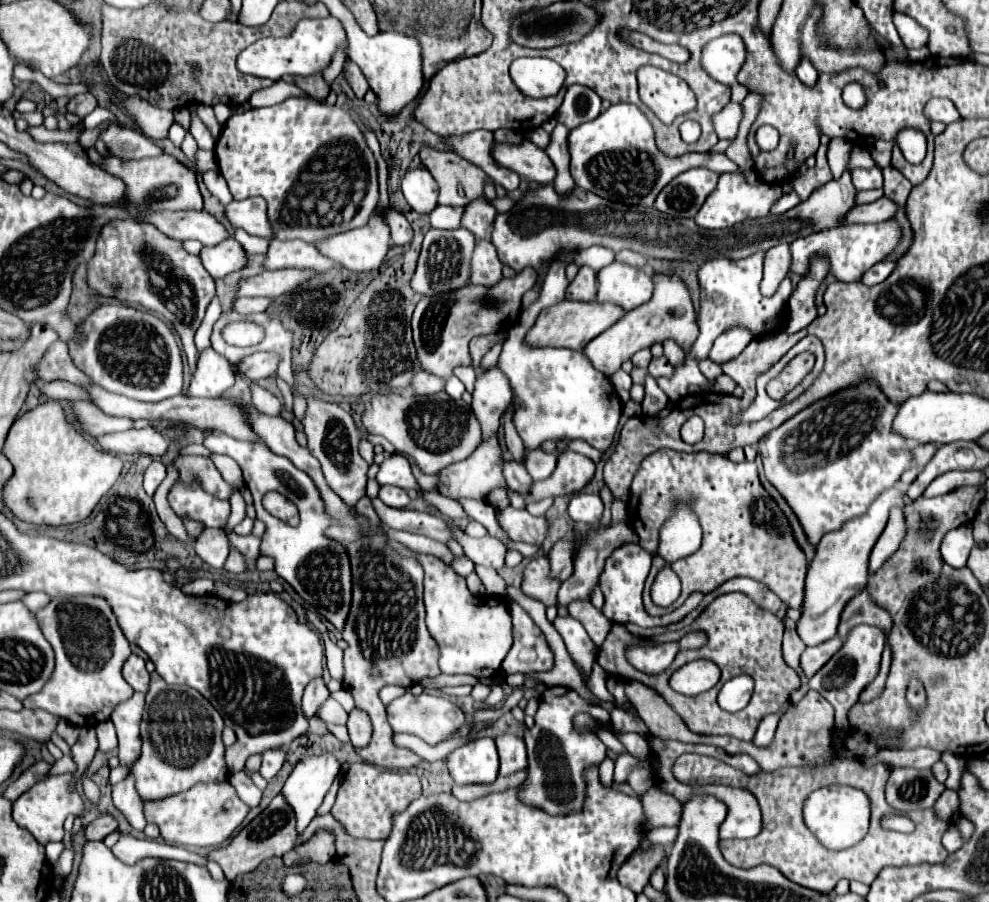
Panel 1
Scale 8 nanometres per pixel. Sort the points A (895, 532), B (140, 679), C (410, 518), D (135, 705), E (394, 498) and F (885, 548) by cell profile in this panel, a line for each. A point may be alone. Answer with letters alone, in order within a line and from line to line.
A F
B
C
D
E

